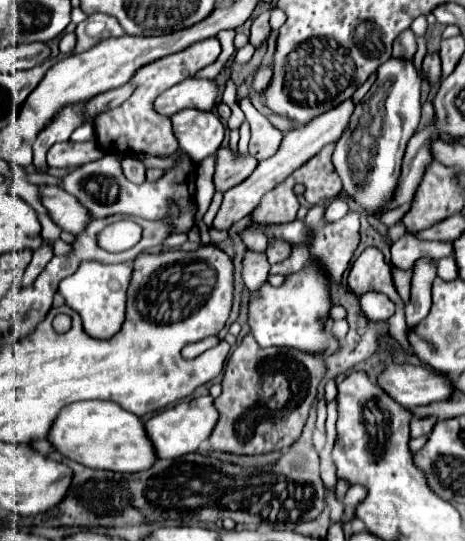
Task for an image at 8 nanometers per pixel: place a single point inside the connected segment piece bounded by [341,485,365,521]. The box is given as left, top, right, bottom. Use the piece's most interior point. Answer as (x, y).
(355, 494)

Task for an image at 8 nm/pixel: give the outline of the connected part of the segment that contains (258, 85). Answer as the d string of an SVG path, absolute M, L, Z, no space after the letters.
M265 67L265 69L257 69L255 75L253 75L253 89L257 91L263 91L267 87L267 81L271 79L271 67Z

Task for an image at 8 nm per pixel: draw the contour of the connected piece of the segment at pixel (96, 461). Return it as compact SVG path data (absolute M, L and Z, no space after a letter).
M79 401L63 407L49 433L49 441L65 457L93 469L139 473L147 471L159 459L145 423L113 401Z

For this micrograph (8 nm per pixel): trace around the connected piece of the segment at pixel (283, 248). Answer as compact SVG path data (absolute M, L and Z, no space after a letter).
M269 237L269 241L271 241L271 249L267 249L267 259L271 265L289 259L289 255L291 255L289 245L283 245L283 241L273 241L273 237Z

